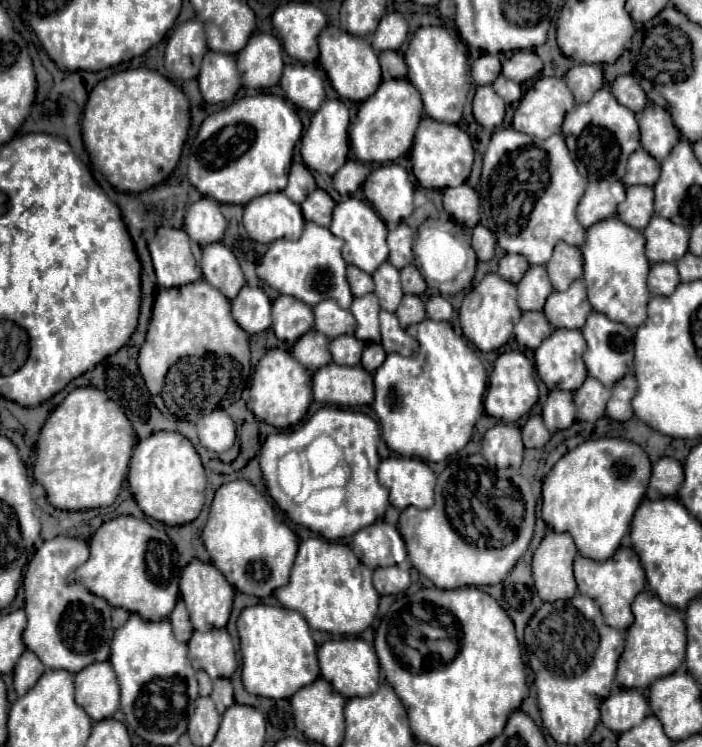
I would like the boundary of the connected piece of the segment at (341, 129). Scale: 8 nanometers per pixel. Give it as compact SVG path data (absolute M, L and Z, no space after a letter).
M328 99L322 103L320 111L316 111L312 115L310 127L304 131L302 135L302 143L300 143L300 155L304 159L304 165L312 171L318 173L326 173L326 175L334 175L348 159L348 109L340 99Z

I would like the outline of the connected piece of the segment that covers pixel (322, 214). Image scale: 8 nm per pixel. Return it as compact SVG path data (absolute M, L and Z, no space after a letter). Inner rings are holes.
M322 189L312 191L312 195L308 195L308 199L300 207L302 207L302 215L306 221L312 221L312 223L318 223L324 227L330 225L334 199L326 191L322 191Z

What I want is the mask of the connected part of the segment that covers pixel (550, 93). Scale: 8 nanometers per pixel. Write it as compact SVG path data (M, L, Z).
M540 77L522 97L522 101L514 113L512 127L520 133L526 133L526 135L532 135L538 139L548 139L550 135L562 131L562 119L572 107L574 107L572 91L568 91L568 85L564 83L564 79Z

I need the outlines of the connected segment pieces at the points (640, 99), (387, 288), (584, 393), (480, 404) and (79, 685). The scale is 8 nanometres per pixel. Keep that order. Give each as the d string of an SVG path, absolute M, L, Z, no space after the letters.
M632 75L616 77L616 81L612 83L612 95L620 105L628 107L634 113L640 113L646 107L646 95L640 83L636 83L636 77Z
M384 261L374 273L374 295L378 297L378 303L384 311L394 313L400 299L402 299L402 287L400 287L400 271L396 267L392 267L388 261Z
M586 377L582 387L574 393L574 403L578 407L578 419L598 421L600 417L604 417L604 409L606 409L610 395L612 391L604 387L598 379Z
M424 319L406 331L418 339L420 351L416 357L386 355L386 361L374 371L376 399L372 409L388 449L402 457L444 461L466 447L476 419L484 413L486 371L464 337L456 335L450 323Z
M108 661L92 663L76 675L76 703L92 721L112 717L120 705L120 687Z

